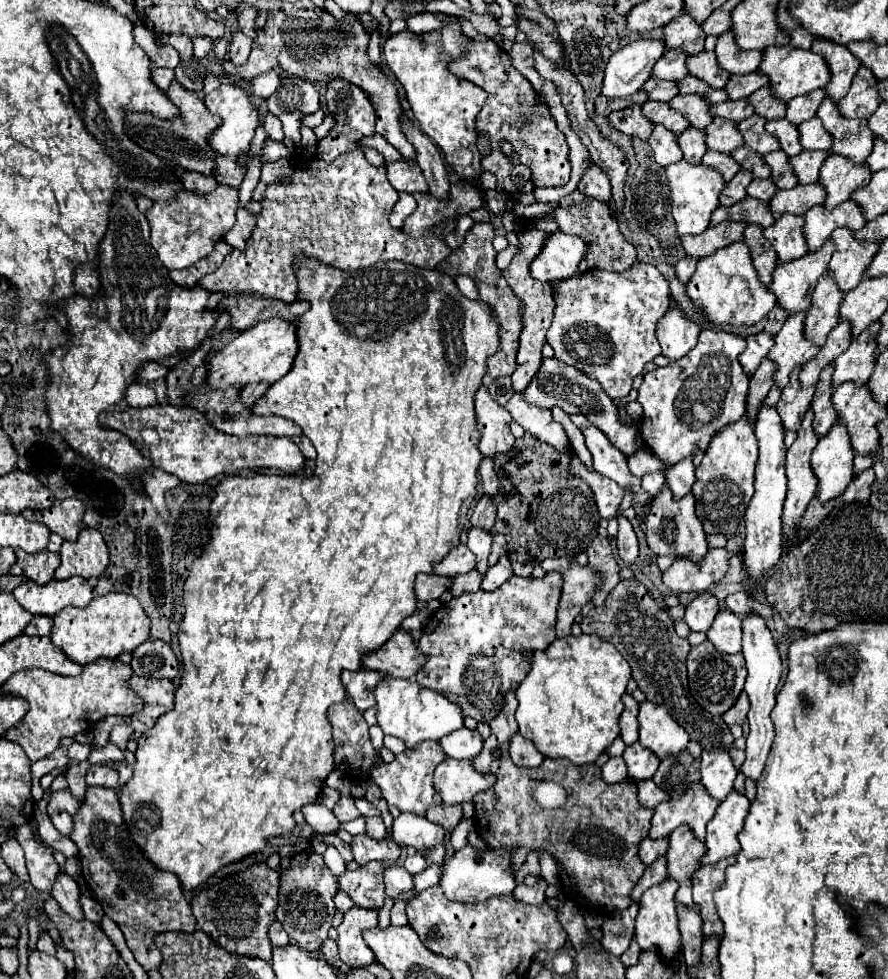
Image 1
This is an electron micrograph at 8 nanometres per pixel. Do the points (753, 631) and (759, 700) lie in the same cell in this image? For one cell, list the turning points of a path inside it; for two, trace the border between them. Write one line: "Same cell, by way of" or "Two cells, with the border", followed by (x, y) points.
Same cell, by way of (761, 654)

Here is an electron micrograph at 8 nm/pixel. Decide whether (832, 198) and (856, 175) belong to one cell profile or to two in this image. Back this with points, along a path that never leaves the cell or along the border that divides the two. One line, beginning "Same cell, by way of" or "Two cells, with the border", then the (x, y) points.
Same cell, by way of (836, 197)

